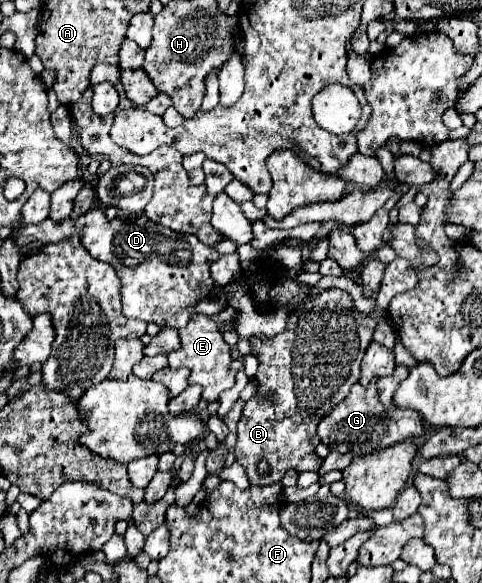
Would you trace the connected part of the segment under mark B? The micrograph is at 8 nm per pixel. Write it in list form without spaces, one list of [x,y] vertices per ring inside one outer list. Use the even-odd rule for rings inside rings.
[[[325,289],[311,301],[297,307],[289,325],[273,339],[251,337],[253,355],[259,359],[255,379],[261,383],[259,393],[275,391],[273,401],[253,397],[245,403],[237,423],[235,459],[247,471],[249,483],[279,481],[285,471],[319,471],[321,457],[315,455],[319,437],[315,433],[319,421],[349,395],[351,385],[359,379],[359,363],[371,341],[375,321],[359,313],[343,289]],[[267,461],[269,473],[259,475],[257,465]]]

